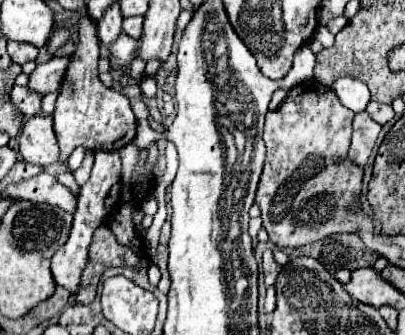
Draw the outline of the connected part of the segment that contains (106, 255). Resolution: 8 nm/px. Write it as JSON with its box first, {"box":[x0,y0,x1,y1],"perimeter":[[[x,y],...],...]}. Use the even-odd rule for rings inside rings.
{"box":[76,225,140,305],"perimeter":[[[100,225],[100,229],[94,233],[94,239],[90,243],[88,265],[82,273],[82,285],[80,285],[80,293],[76,295],[76,301],[82,305],[94,301],[98,279],[108,267],[136,267],[138,263],[140,263],[138,251],[118,243],[110,227]]]}

